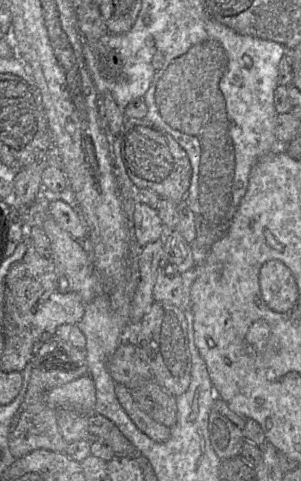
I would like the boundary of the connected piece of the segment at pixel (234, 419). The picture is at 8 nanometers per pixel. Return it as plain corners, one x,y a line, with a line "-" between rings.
216,398
208,418
212,448
220,460
240,455
244,443
245,418
233,412
227,403

